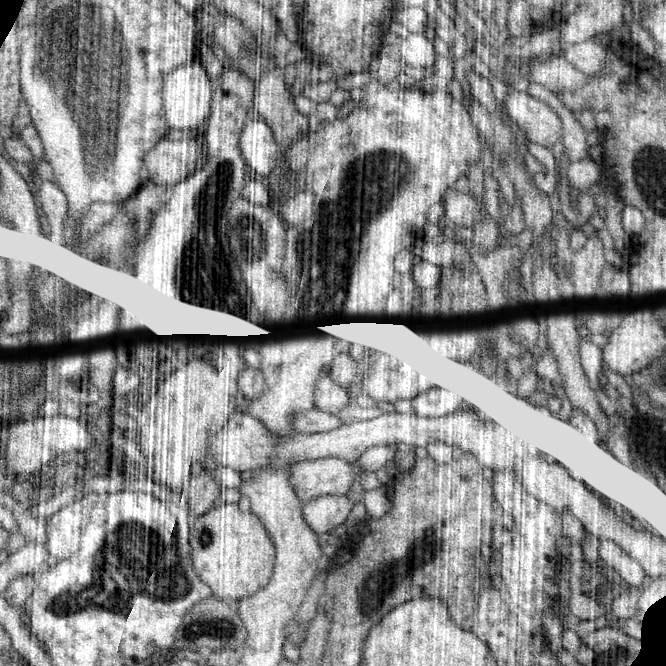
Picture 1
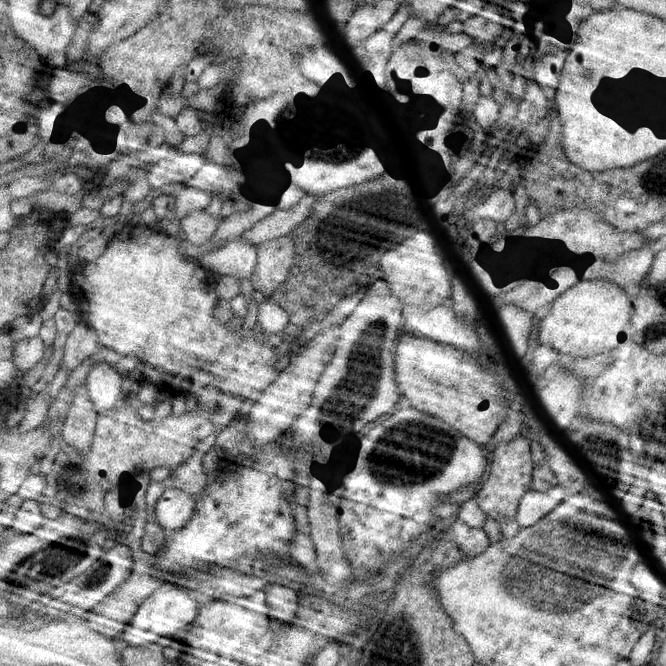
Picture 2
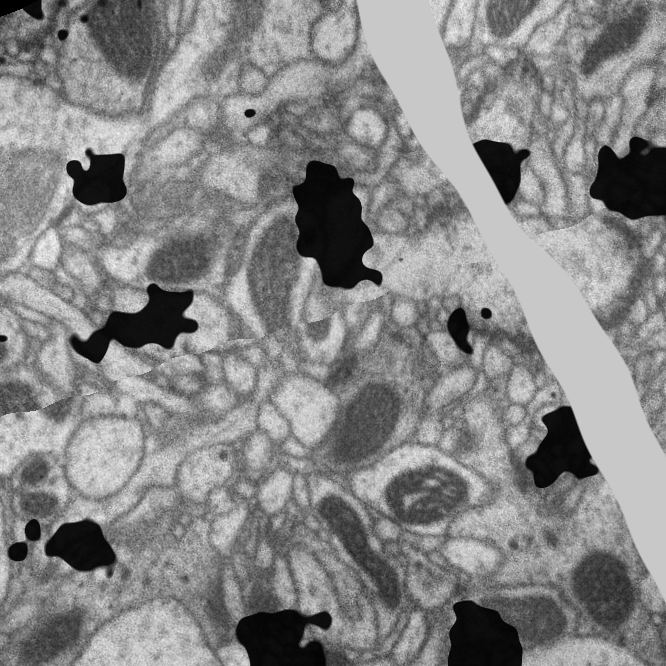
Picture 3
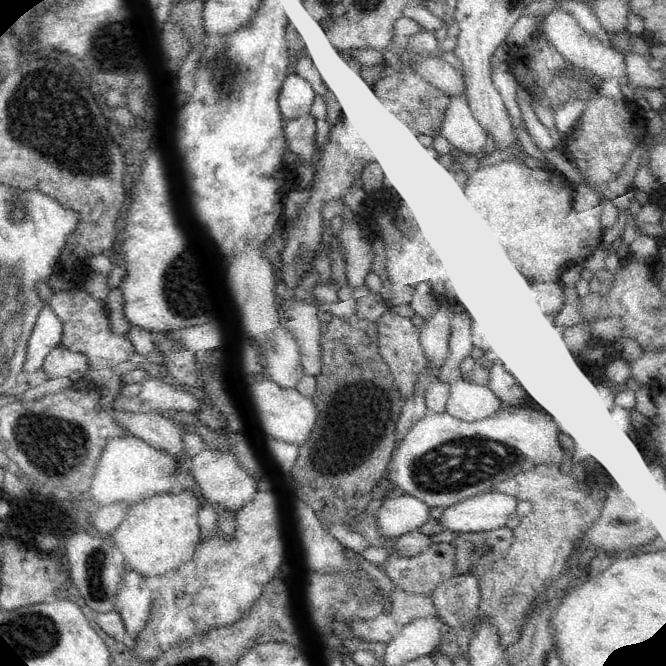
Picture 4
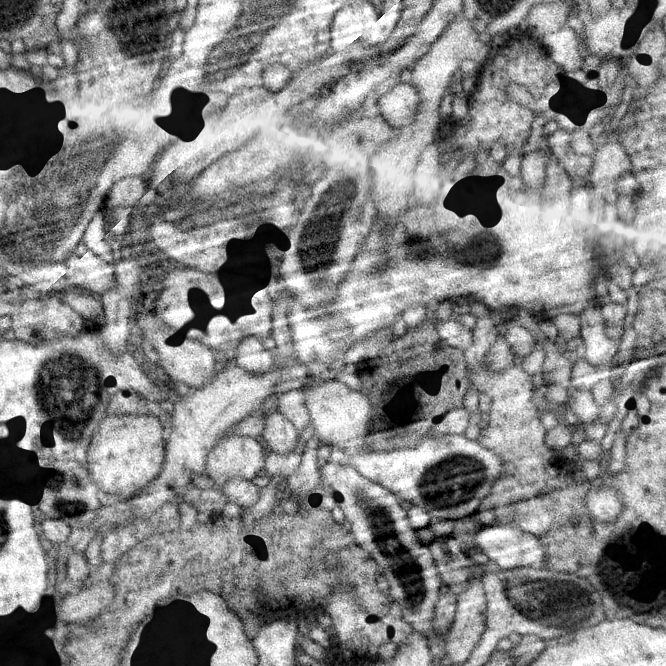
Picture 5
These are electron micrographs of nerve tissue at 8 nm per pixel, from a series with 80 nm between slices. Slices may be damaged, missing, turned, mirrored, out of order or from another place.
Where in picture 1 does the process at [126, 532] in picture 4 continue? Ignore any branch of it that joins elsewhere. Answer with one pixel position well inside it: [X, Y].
[232, 553]

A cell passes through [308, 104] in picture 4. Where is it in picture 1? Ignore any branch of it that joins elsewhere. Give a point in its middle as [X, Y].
[257, 150]

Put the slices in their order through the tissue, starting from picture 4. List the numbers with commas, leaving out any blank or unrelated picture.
4, 2, 3, 5, 1

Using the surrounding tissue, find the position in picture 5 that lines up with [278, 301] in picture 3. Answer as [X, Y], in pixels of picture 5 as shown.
[324, 283]

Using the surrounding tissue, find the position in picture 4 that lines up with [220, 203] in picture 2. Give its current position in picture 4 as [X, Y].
[485, 358]

